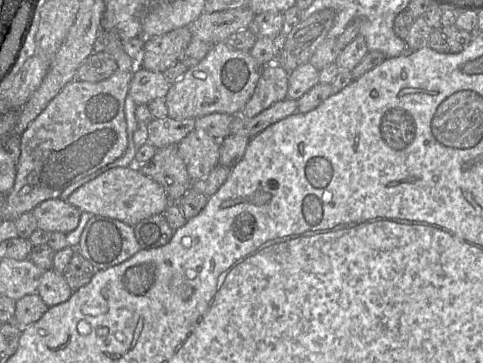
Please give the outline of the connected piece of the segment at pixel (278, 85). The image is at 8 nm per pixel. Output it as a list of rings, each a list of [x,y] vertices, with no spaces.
[[[275,63],[262,66],[253,94],[239,115],[252,118],[272,104],[287,98],[288,81],[289,73]]]

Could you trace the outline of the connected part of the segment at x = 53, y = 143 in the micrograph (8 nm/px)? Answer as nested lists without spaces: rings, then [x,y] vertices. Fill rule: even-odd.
[[[100,23],[100,41],[98,42],[98,48],[107,52],[111,57],[113,57],[117,63],[117,70],[107,79],[99,82],[87,82],[74,79],[68,83],[47,105],[47,107],[40,113],[40,115],[31,122],[28,128],[21,135],[21,145],[20,145],[20,157],[16,163],[16,176],[15,182],[12,190],[6,195],[6,203],[3,210],[3,220],[15,220],[22,214],[30,213],[32,210],[38,206],[40,203],[51,200],[58,199],[62,192],[74,182],[84,178],[85,176],[97,171],[101,167],[104,167],[116,159],[120,158],[127,149],[128,139],[126,131],[126,121],[124,115],[124,103],[128,95],[128,90],[130,86],[133,74],[138,66],[138,61],[134,61],[124,50],[124,42],[120,39],[115,31],[103,31],[101,30]]]

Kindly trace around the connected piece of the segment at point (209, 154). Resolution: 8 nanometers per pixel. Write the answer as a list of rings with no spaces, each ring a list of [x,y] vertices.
[[[194,129],[177,144],[192,180],[207,177],[219,165],[219,141],[204,130]]]

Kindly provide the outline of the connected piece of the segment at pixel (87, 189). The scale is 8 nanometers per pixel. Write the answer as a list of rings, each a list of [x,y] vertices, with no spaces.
[[[137,165],[108,170],[75,190],[66,200],[81,212],[103,216],[134,226],[154,215],[163,214],[170,200],[164,188],[144,175]]]

